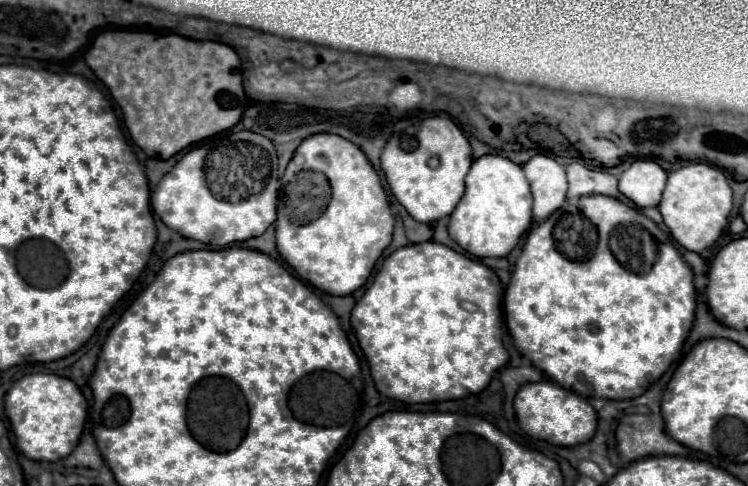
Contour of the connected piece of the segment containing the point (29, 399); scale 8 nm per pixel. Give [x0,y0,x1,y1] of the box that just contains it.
[6,373,86,461]

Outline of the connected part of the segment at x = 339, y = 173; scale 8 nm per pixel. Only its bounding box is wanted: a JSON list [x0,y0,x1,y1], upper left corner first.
[276,133,394,295]

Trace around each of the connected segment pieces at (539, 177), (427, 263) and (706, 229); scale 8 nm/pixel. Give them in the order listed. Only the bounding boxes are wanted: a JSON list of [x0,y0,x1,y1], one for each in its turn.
[[522,155,568,221],[352,241,510,404],[658,163,732,253]]

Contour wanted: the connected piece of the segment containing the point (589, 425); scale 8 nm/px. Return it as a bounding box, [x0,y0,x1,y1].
[514,381,598,447]

